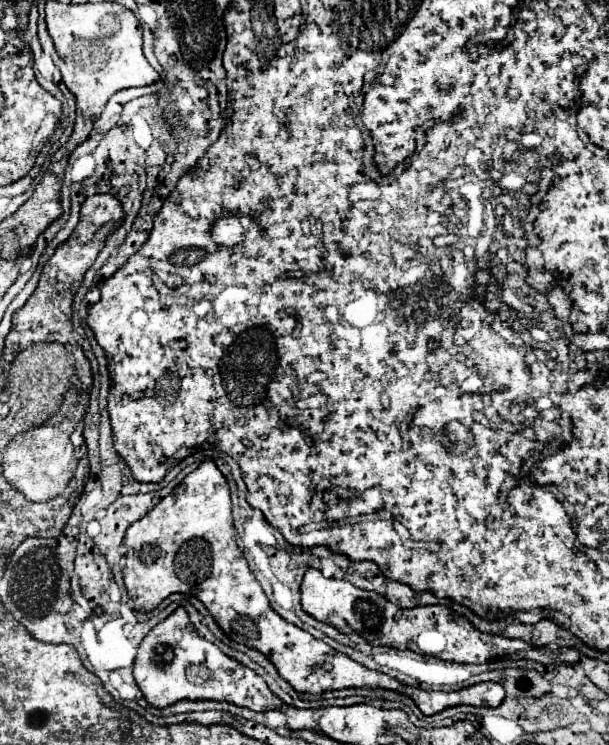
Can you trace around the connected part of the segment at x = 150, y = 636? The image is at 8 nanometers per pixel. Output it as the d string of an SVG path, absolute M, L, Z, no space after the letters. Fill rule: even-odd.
M182 606L146 634L146 638L138 646L138 654L134 660L134 678L146 700L156 708L166 708L182 698L188 698L232 702L236 706L246 706L254 712L266 712L274 710L278 702L276 694L270 692L262 676L242 666L234 658L226 656L216 644L202 638ZM168 646L174 650L174 658L170 664L162 666L162 652Z

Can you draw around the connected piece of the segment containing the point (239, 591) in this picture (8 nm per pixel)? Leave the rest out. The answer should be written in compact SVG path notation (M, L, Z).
M212 460L202 462L194 472L190 472L166 498L162 498L146 516L136 520L124 536L126 546L126 568L124 568L124 584L128 588L128 596L134 602L134 608L140 612L154 610L166 596L174 592L192 594L214 616L218 626L226 632L228 638L232 638L238 644L246 644L248 648L260 650L278 670L278 674L290 682L290 686L296 692L310 692L310 694L322 694L326 690L340 690L340 688L388 688L388 690L408 690L402 682L396 678L390 678L382 672L368 670L366 666L354 662L346 654L340 654L338 650L332 650L326 642L314 638L306 630L286 622L282 616L278 616L260 588L258 580L252 576L246 558L242 550L236 546L236 530L232 524L232 510L230 510L230 490L228 482L222 476L222 472L216 468Z

